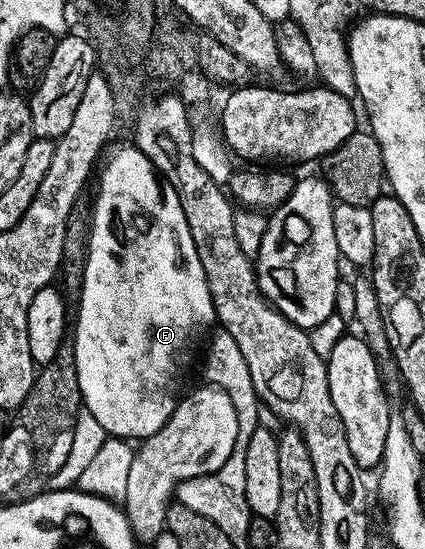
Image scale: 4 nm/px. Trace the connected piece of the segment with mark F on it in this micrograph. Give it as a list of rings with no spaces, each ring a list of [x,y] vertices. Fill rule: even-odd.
[[[137,147],[119,148],[111,157],[109,156],[102,161],[97,172],[99,185],[95,188],[95,200],[93,199],[91,204],[91,237],[89,238],[87,265],[84,270],[83,291],[77,303],[79,321],[75,325],[73,324],[77,382],[80,383],[82,407],[91,412],[93,418],[97,418],[97,422],[101,422],[103,429],[112,437],[122,438],[128,442],[139,442],[157,434],[157,430],[161,430],[161,426],[165,426],[165,422],[169,422],[169,414],[173,414],[177,397],[180,395],[179,379],[183,376],[183,368],[190,366],[191,359],[195,356],[195,344],[201,343],[200,345],[202,345],[205,337],[212,331],[213,325],[216,323],[215,307],[211,301],[209,282],[205,278],[201,258],[197,258],[197,246],[193,246],[193,234],[189,234],[189,222],[185,222],[185,214],[181,210],[181,202],[177,198],[173,186],[164,181],[149,162],[147,155]]]

